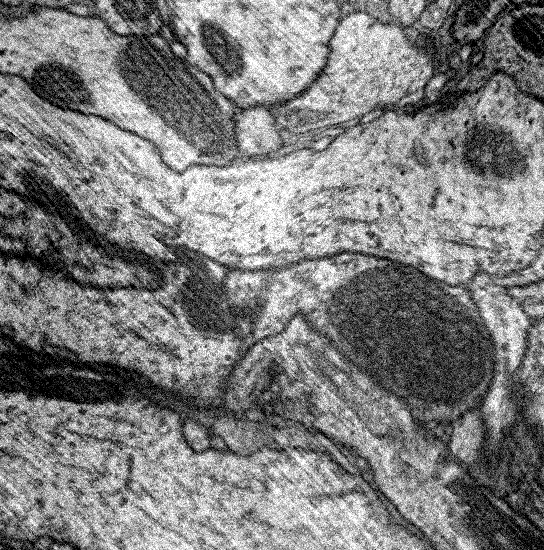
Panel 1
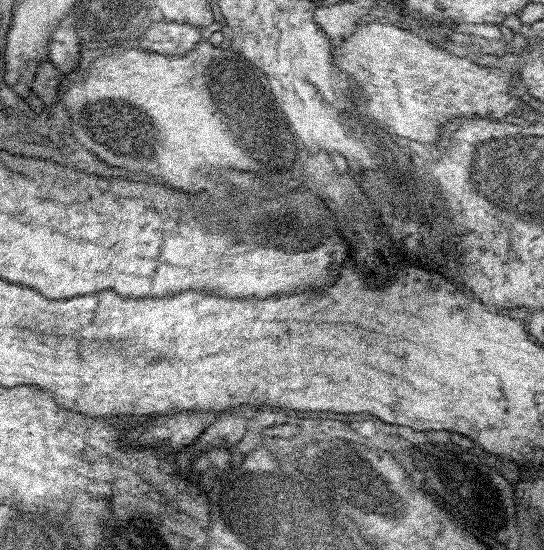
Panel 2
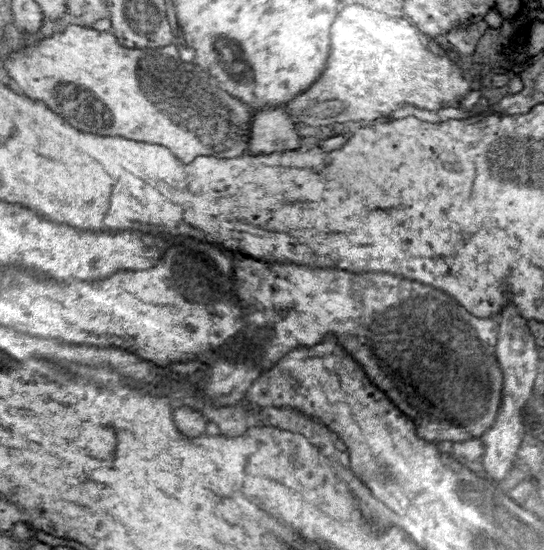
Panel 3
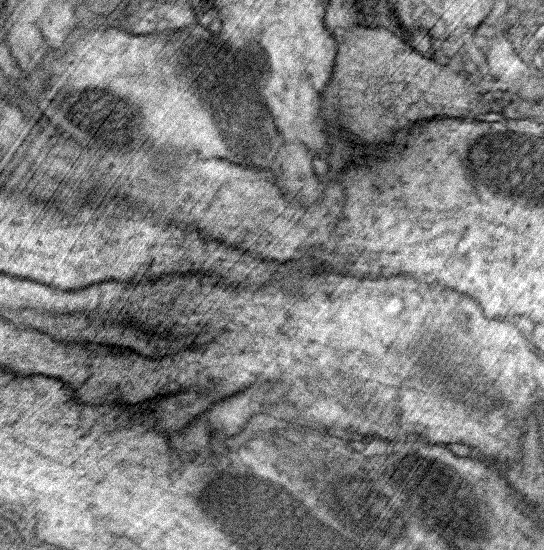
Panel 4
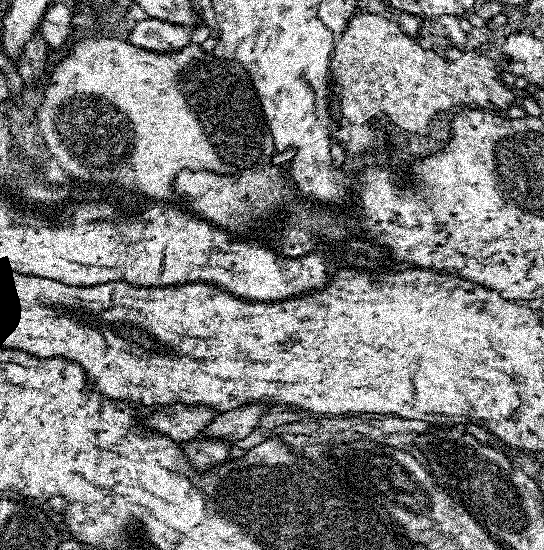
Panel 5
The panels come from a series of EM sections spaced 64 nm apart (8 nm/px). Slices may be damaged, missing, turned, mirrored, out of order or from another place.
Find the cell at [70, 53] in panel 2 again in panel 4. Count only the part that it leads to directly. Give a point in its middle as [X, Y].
[56, 24]

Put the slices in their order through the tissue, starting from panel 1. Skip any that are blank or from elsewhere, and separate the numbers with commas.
1, 3, 4, 5, 2

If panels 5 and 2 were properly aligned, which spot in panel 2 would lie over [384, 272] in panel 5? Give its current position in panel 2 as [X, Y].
[380, 263]

